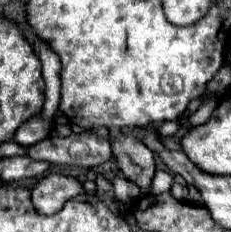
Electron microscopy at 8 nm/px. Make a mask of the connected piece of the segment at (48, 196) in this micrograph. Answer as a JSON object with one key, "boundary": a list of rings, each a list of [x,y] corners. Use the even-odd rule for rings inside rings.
{"boundary":[[[48,174],[32,188],[32,204],[38,210],[38,214],[54,216],[64,208],[64,204],[78,196],[82,192],[82,186],[72,176],[62,174]]]}

